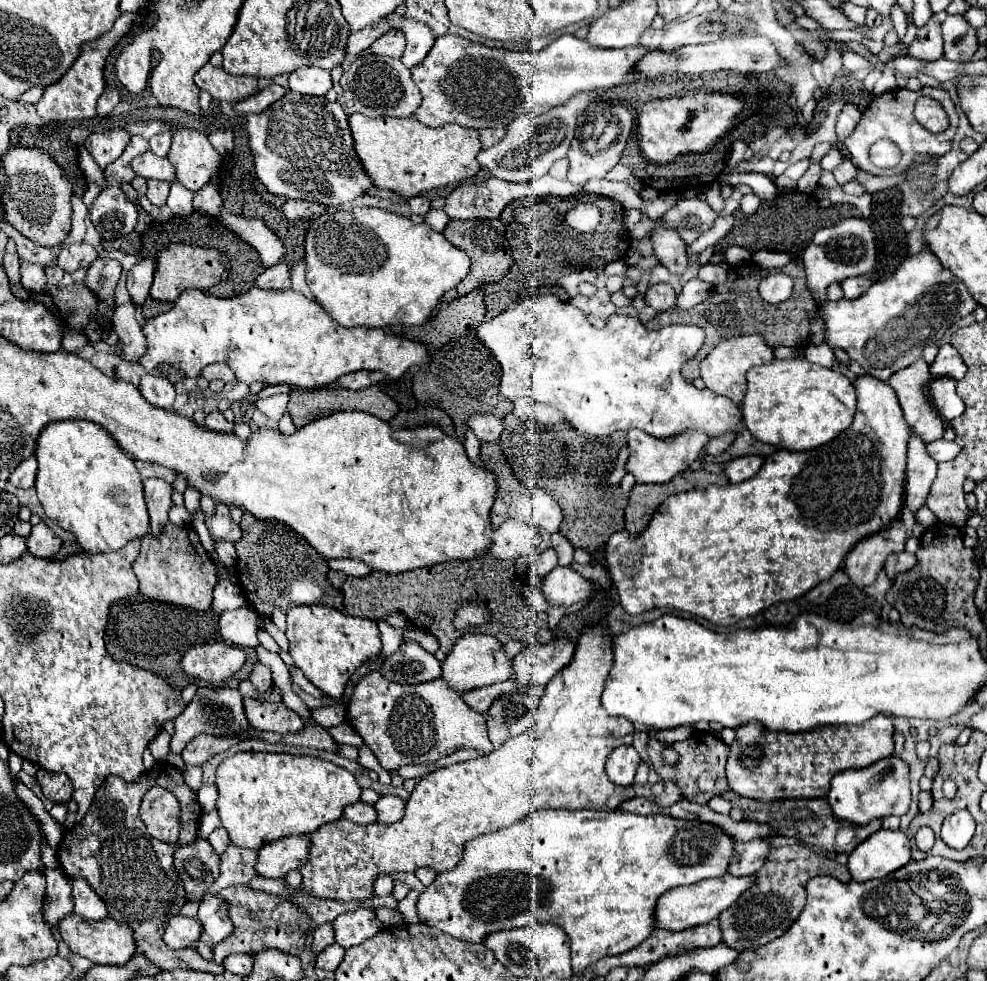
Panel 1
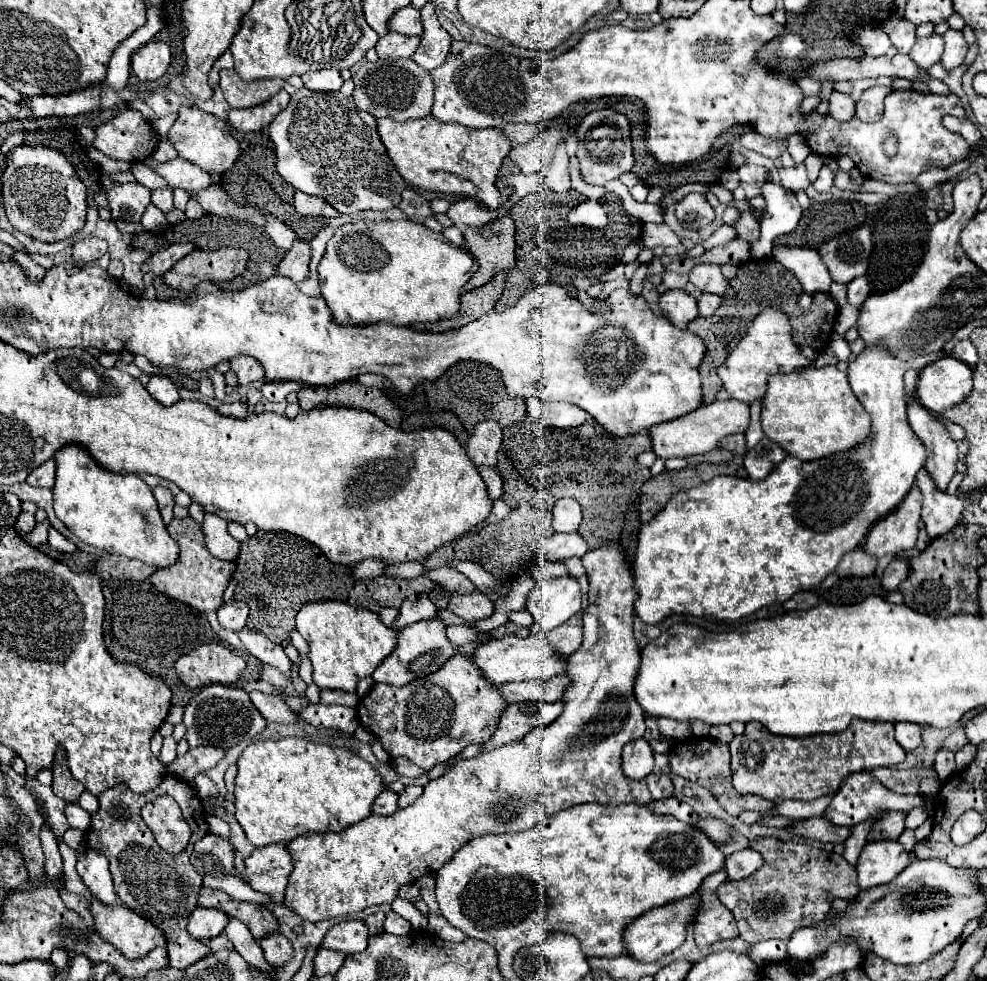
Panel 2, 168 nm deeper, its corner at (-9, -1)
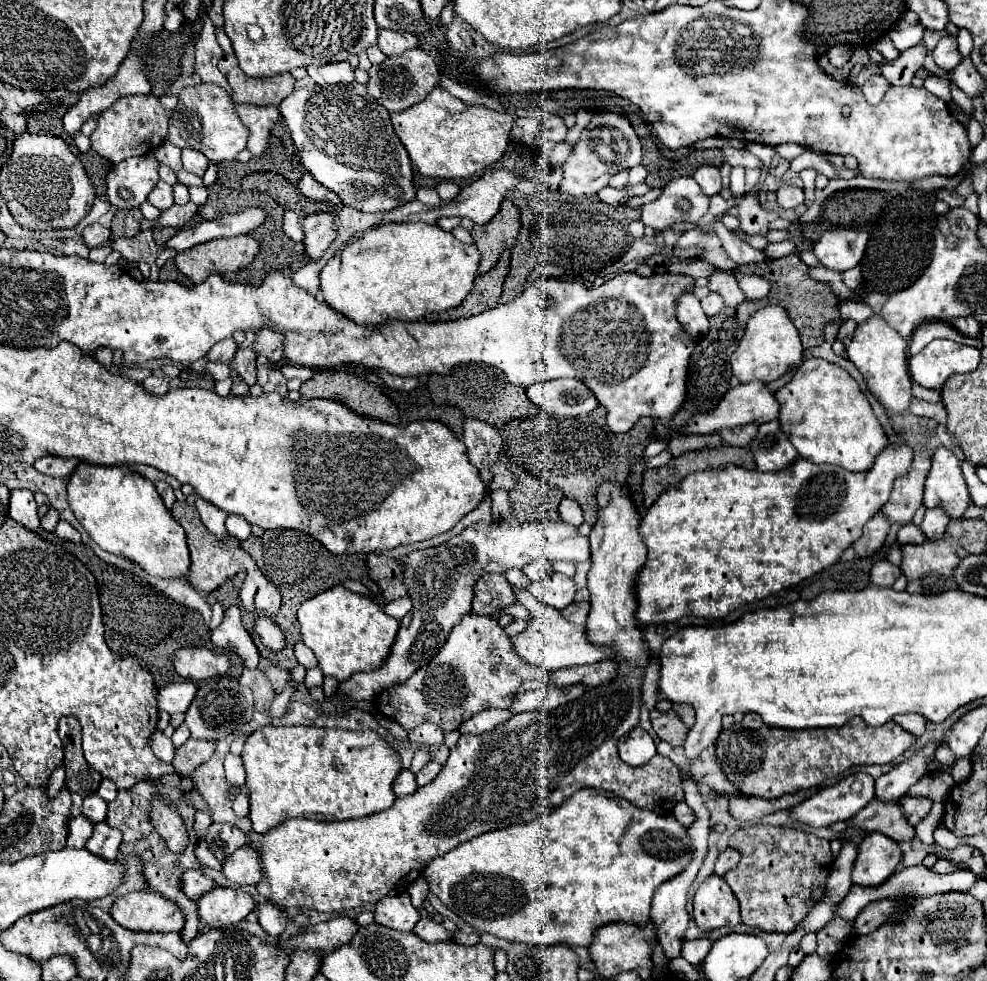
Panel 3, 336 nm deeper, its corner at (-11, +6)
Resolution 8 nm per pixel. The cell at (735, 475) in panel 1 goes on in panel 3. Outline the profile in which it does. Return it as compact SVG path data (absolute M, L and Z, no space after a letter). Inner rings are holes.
M771 420L771 422L765 422L763 426L759 426L757 436L749 444L749 450L755 456L757 470L763 470L763 472L783 470L783 468L787 468L787 464L791 464L799 458L795 446L783 434L777 420Z

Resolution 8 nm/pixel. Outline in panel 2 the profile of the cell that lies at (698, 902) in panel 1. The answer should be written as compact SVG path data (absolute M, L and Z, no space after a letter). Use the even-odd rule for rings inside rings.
M689 897L683 901L671 903L669 907L657 907L653 911L647 911L645 915L641 915L641 919L635 919L633 923L629 923L629 927L625 927L625 949L627 949L627 953L641 963L651 963L651 961L661 959L663 955L675 951L685 941L687 919L689 917L695 919L699 907L701 907L701 899Z

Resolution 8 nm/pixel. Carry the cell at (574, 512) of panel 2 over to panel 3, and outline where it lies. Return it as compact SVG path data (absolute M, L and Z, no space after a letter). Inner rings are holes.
M563 498L559 504L559 516L563 522L571 524L571 526L579 526L583 522L583 512L579 508L579 504L575 504L575 500Z

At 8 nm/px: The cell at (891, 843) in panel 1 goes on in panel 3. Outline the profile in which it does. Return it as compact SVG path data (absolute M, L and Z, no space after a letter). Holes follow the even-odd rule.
M871 832L859 844L859 854L853 868L853 884L879 886L901 862L901 850L895 840L881 832Z

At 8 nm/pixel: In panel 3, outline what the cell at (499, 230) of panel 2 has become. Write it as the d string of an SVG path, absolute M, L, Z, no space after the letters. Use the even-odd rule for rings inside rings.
M503 200L499 214L495 218L491 218L487 224L473 226L471 236L475 240L477 250L481 252L479 274L489 272L497 264L503 250L515 246L519 226L521 226L519 210L511 200Z

